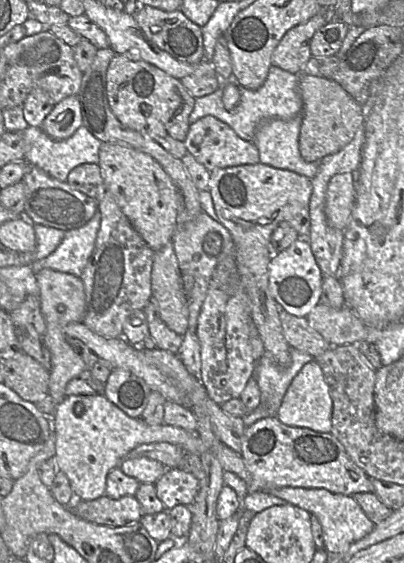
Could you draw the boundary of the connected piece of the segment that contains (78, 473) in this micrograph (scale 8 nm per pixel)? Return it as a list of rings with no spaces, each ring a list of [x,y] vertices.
[[[102,394],[66,396],[56,405],[50,420],[56,444],[54,460],[57,470],[67,476],[76,499],[80,500],[95,500],[105,496],[106,478],[110,470],[119,468],[119,464],[126,458],[128,453],[141,444],[168,442],[178,445],[186,453],[199,456],[207,449],[202,440],[194,432],[165,423],[154,426],[148,425],[142,419],[131,418]]]

